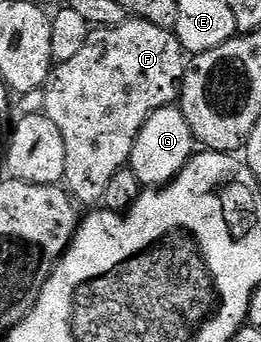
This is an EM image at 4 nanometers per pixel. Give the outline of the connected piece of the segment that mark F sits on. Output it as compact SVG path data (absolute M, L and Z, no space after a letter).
M135 17L125 18L123 23L119 23L113 27L96 27L89 30L86 37L86 45L82 45L82 49L78 49L78 53L74 57L70 57L70 61L57 63L53 66L52 72L48 74L48 80L44 82L42 88L42 96L44 95L44 107L42 107L42 111L50 121L54 121L55 128L62 135L62 145L64 146L66 157L62 183L69 196L77 204L95 203L92 205L96 205L101 202L106 185L109 184L110 179L118 170L128 167L128 159L132 155L132 146L142 129L142 125L146 121L146 117L150 117L150 113L154 113L158 109L173 106L179 100L185 70L186 52L183 45L177 41L175 34L167 27L159 27L150 21Z

